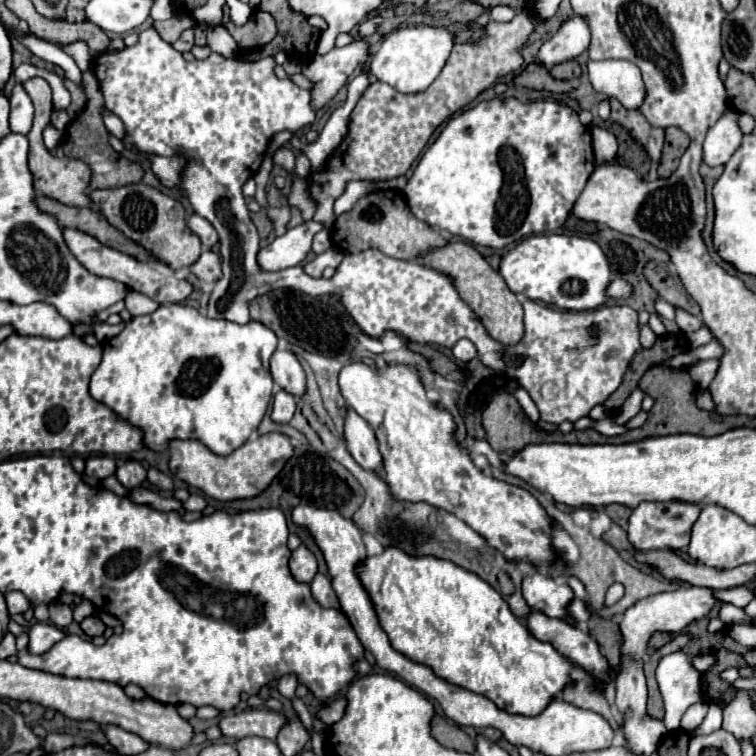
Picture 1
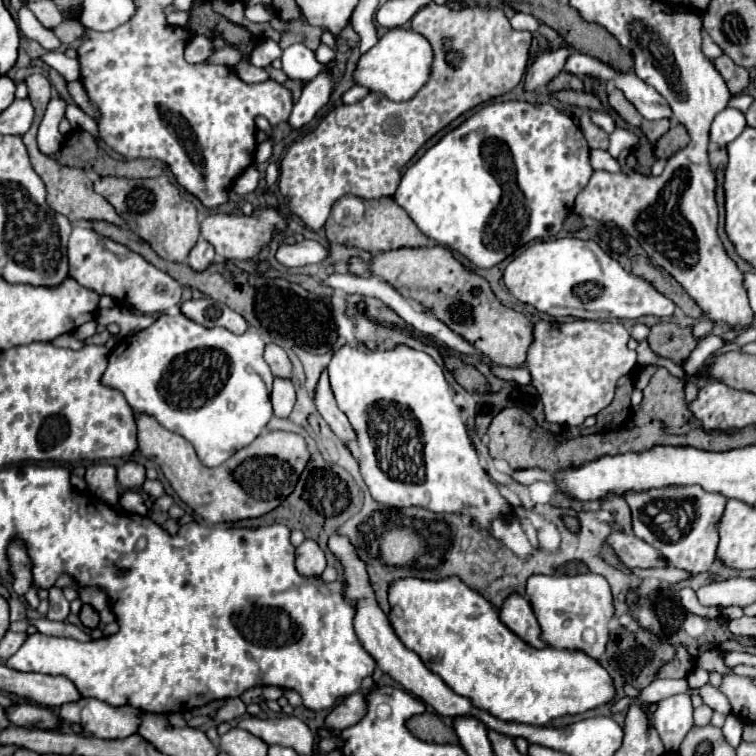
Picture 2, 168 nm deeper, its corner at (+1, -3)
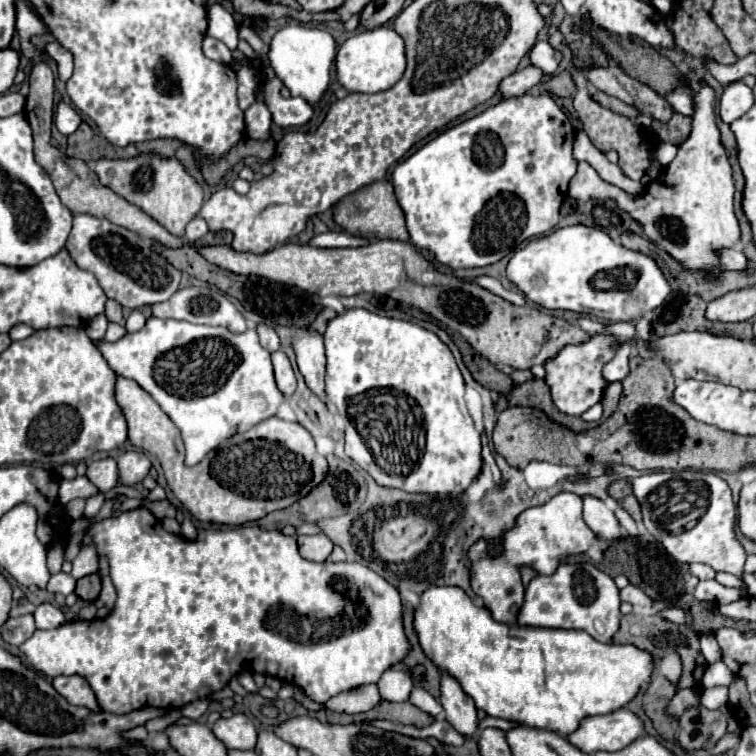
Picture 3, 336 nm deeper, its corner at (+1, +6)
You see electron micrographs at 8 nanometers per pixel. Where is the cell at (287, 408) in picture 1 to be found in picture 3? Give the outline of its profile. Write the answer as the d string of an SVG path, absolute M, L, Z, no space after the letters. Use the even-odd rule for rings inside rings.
M277 350L271 354L271 360L273 360L273 368L275 368L275 380L277 380L277 386L279 390L285 394L285 396L291 396L295 392L295 386L297 386L297 380L295 380L295 372L291 368L291 362L287 358L287 354L283 350Z

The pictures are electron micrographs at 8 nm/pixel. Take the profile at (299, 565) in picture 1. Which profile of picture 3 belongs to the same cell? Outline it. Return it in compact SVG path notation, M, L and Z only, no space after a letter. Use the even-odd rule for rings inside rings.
M325 534L297 536L297 544L299 544L299 554L311 562L325 562L333 550L333 542Z

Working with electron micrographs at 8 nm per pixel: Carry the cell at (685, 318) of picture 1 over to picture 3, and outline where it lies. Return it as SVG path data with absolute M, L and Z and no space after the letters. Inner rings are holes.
M583 224L530 239L509 260L507 278L537 306L593 314L607 322L633 322L669 296L669 284L653 258L615 244L603 230Z

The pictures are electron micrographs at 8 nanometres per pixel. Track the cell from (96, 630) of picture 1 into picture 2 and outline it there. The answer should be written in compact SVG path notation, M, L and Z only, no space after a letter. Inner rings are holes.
M83 605L81 613L79 613L79 619L81 619L81 623L83 623L85 627L89 627L89 629L95 629L95 627L99 625L99 613L97 613L91 605Z

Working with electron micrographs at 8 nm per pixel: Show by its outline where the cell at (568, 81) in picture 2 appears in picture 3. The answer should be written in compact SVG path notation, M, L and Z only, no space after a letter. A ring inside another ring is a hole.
M565 70L565 72L557 74L557 76L551 76L551 78L543 84L543 88L545 88L549 94L561 96L561 98L573 96L575 90L577 90L577 88L575 88L575 82L573 82L573 78L571 78L571 74L569 74L569 70Z

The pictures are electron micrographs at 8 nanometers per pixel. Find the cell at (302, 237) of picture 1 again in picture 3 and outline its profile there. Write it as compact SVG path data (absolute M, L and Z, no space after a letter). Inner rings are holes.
M325 232L325 234L315 236L311 240L311 244L319 246L319 248L357 248L357 246L369 244L369 240L355 238L349 232Z

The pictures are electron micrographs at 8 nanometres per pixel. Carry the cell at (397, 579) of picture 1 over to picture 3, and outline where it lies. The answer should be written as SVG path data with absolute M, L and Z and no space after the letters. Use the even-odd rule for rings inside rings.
M433 586L429 588L423 596L421 596L421 608L417 608L415 612L415 630L419 634L419 642L423 652L441 668L447 670L453 678L459 680L459 684L463 686L463 690L475 700L475 706L485 710L489 716L497 716L509 722L519 722L523 726L529 728L537 728L537 730L549 730L561 736L569 736L571 732L575 732L581 724L583 718L587 716L599 716L599 714L611 714L617 712L619 708L627 706L641 690L643 684L651 684L653 676L655 676L655 658L651 656L651 652L641 650L633 644L603 644L599 640L595 640L593 636L589 636L583 630L553 630L553 628L531 628L531 626L515 626L515 624L499 624L491 618L487 608L479 608L471 602L471 598L461 590L461 588L453 588L453 586Z

